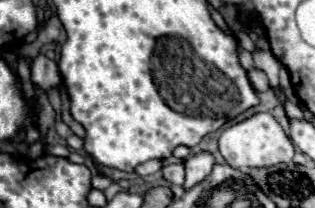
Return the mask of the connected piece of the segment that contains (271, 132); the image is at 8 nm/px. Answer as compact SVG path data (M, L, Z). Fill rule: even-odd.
M254 113L252 117L224 129L218 139L218 149L232 167L272 167L278 163L288 163L294 157L292 141L270 113Z

